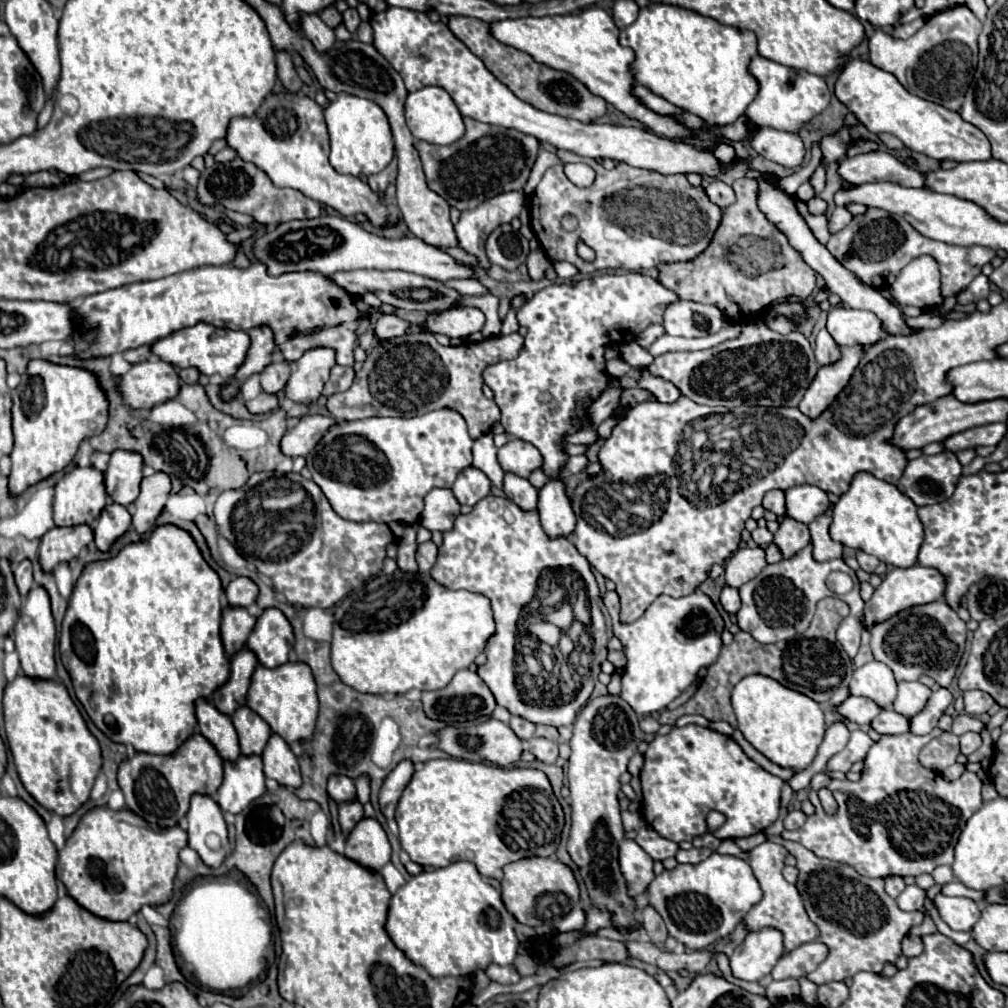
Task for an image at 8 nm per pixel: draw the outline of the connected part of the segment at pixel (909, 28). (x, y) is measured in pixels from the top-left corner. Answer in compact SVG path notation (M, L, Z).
M919 17L919 19L911 21L911 23L903 23L903 25L895 27L893 35L899 37L899 39L907 39L907 37L911 37L915 31L919 31L919 29L925 25L925 21L927 21L927 17Z

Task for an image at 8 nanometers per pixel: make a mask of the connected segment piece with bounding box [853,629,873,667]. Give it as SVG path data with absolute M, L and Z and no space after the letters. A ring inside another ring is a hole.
M865 629L863 635L861 635L861 647L859 647L859 653L855 655L853 663L855 663L857 667L861 667L861 665L869 663L871 659L873 659L873 655L871 655L871 649L869 649L869 631Z

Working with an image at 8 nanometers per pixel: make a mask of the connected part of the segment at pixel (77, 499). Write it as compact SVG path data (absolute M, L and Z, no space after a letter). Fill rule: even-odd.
M91 465L75 467L73 471L65 473L55 485L53 517L55 517L55 525L59 527L71 527L71 525L81 525L81 523L93 525L93 521L99 517L105 505L107 505L107 493L105 493L103 473Z

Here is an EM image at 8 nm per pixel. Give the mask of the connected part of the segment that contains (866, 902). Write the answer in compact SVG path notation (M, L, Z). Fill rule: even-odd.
M767 836L771 841L787 847L791 855L797 859L799 879L797 889L805 903L809 919L819 929L819 939L829 947L827 959L807 977L817 983L845 981L851 979L859 971L881 971L887 961L895 963L901 955L901 941L909 933L911 925L923 921L923 913L905 913L897 907L895 899L891 899L883 889L883 879L867 879L859 875L853 867L845 863L835 863L827 859L819 859L815 853L805 849L801 843L783 841L777 837Z

